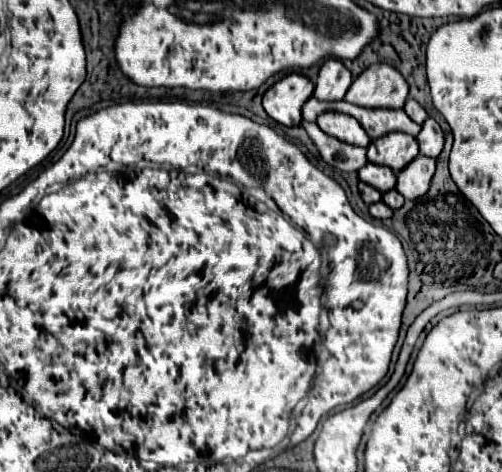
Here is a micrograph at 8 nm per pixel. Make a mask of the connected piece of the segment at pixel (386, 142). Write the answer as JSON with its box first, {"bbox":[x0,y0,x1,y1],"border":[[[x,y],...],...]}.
{"bbox":[367,132,417,172],"border":[[[389,132],[377,140],[371,140],[371,144],[367,146],[369,162],[389,166],[395,172],[405,168],[417,154],[417,140],[403,132]]]}

